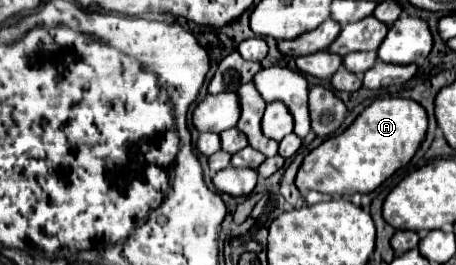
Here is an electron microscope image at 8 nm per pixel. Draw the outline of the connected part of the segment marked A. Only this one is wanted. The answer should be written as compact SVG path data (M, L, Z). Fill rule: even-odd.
M412 99L374 101L346 131L324 141L304 157L304 163L296 175L296 187L342 197L372 193L414 157L426 137L426 129L428 117L420 103Z

